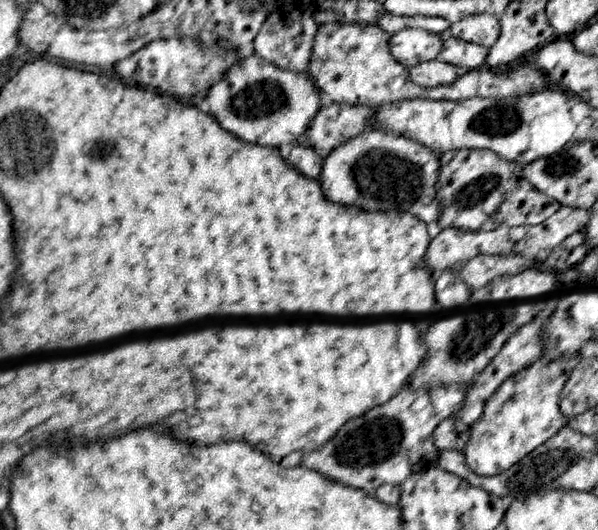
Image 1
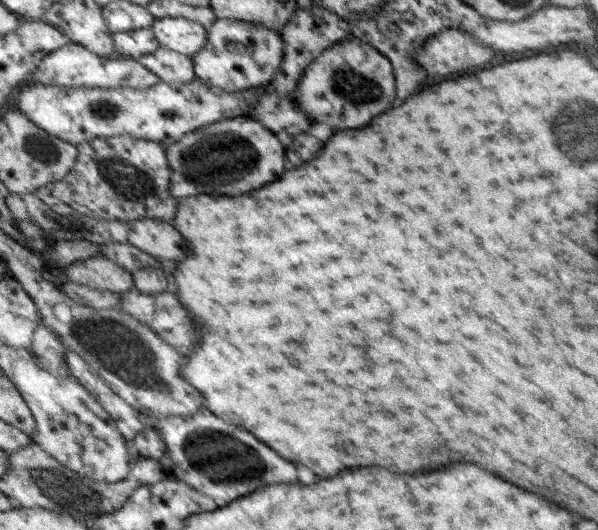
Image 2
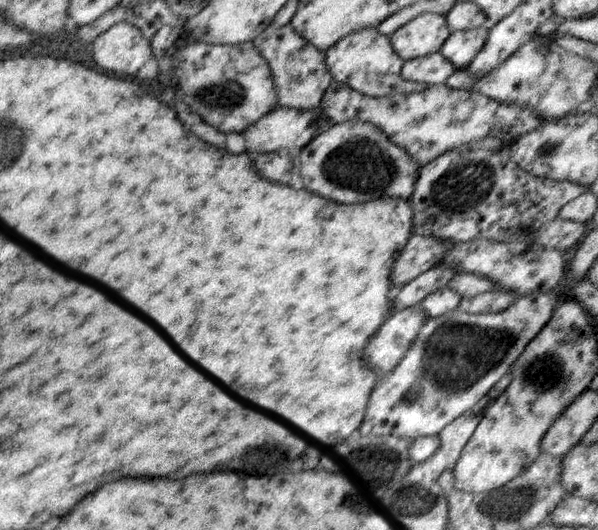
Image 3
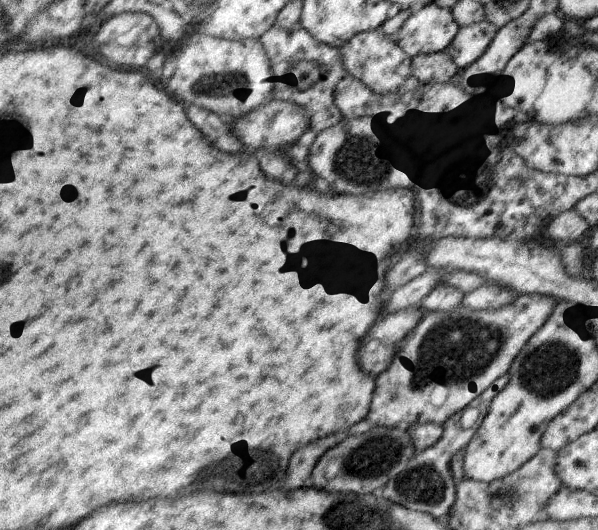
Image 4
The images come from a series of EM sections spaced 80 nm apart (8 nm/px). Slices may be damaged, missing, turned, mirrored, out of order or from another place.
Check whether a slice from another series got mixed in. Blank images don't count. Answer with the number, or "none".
none

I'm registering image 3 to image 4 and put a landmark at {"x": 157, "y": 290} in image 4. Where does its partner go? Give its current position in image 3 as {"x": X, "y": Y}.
{"x": 146, "y": 303}

